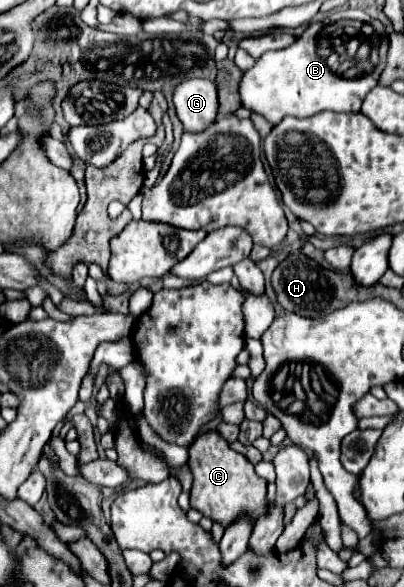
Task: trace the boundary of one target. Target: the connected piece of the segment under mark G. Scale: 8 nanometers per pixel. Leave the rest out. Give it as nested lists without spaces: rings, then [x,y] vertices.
[[[182,81],[182,85],[178,85],[174,91],[174,105],[184,131],[202,133],[216,121],[218,115],[218,93],[214,81]]]

